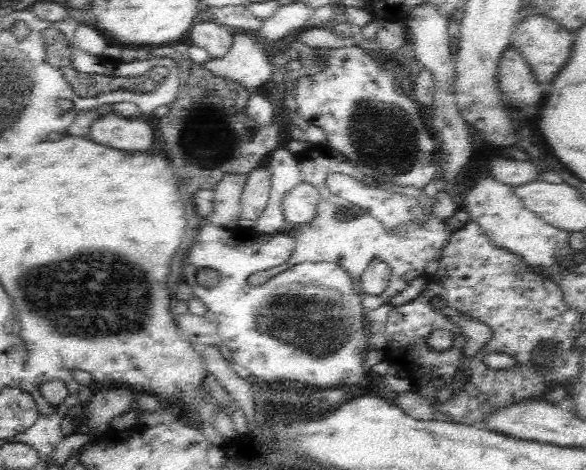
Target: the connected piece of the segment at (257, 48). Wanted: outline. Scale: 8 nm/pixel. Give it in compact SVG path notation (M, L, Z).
M251 32L233 36L230 52L226 56L205 61L205 69L209 69L217 77L235 80L250 90L271 84L269 77L275 77L275 59L265 53L259 39Z

